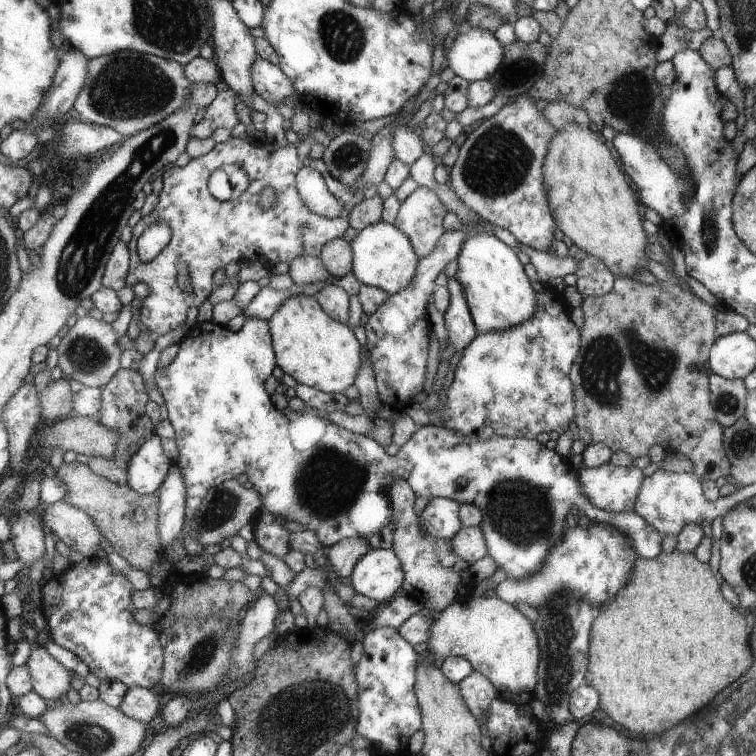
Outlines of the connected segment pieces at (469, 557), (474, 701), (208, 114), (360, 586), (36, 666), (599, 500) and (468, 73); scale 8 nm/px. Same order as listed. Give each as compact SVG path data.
M479 526L461 527L448 542L457 558L469 562L470 565L487 554L485 538Z
M472 671L463 681L458 682L458 686L468 709L477 718L484 719L489 706L497 698L493 684L483 674Z
M219 80L214 84L217 96L205 107L203 116L196 125L193 125L191 136L193 138L207 138L213 134L216 128L225 127L231 130L235 124L239 124L239 119L235 114L234 92L224 81Z
M372 546L350 574L351 587L362 594L383 604L391 598L404 582L404 570L399 559L391 549L377 549Z
M38 642L30 643L31 654L27 658L27 670L32 690L47 702L57 703L69 688L69 671L63 668Z
M609 462L595 468L579 467L581 492L587 500L595 508L615 514L633 511L643 478L639 468L616 467Z
M471 28L459 34L449 46L445 58L455 76L467 82L491 77L503 60L503 44L483 28Z

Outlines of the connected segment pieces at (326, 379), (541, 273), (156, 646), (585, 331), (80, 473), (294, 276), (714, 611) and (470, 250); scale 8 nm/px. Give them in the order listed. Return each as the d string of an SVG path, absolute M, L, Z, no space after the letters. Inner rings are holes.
M291 296L277 308L276 312L267 319L269 330L273 335L273 350L275 351L276 365L282 372L292 376L295 382L313 387L324 393L348 393L352 392L353 382L356 381L357 370L360 370L361 356L359 356L359 344L353 336L353 332L345 323L337 324L319 303L315 296Z
M521 244L517 249L529 257L529 263L535 269L538 282L543 283L549 277L564 277L566 274L573 274L577 269L577 259L572 256L553 256L550 252L539 252Z
M99 552L92 556L85 555L81 561L69 564L69 566L61 573L52 574L51 578L49 578L49 580L47 580L47 582L40 588L38 607L44 616L48 634L51 635L51 640L53 640L55 644L69 650L69 652L73 652L81 662L84 662L87 665L88 670L93 676L96 676L99 680L104 678L114 678L121 682L121 684L124 684L127 689L137 686L147 689L159 689L159 677L164 668L164 651L163 648L161 648L160 636L151 625L139 626L139 624L135 624L133 618L133 610L135 610L135 608L133 608L132 604L132 594L133 586L127 582L127 578L120 572L114 571L108 563L107 556Z
M614 276L610 291L603 296L587 296L580 303L583 312L581 346L573 361L569 378L575 387L577 440L582 444L603 443L611 452L625 452L632 459L645 456L647 450L657 444L665 452L679 452L691 464L693 472L701 480L713 480L729 476L731 464L724 460L722 442L724 428L716 420L712 404L709 404L707 382L701 380L703 362L707 360L709 346L715 338L715 312L709 304L683 290L672 281L657 281L645 285L638 280Z
M61 462L55 476L65 484L67 494L61 502L81 508L97 526L113 550L133 568L149 571L149 564L159 560L159 494L137 494L127 484L118 485L89 470L86 464Z
M299 255L288 263L288 275L292 282L299 286L309 286L317 282L327 282L329 278L338 280L331 276L319 256Z
M673 549L668 553L661 551L652 559L637 557L631 576L625 582L623 588L617 590L617 594L609 602L605 602L601 608L598 608L598 613L592 622L591 632L589 632L589 646L587 647L587 656L589 658L584 684L592 686L597 690L599 694L598 708L603 710L605 714L608 714L613 722L621 724L623 728L627 728L631 732L657 734L659 737L664 730L672 729L673 726L683 721L684 718L691 717L693 713L703 709L720 690L735 682L753 664L753 656L749 654L749 648L747 648L747 630L745 630L747 624L745 624L743 616L739 612L735 612L735 608L729 606L723 600L723 596L719 592L719 584L717 584L717 580L713 578L713 574L709 570L709 564L697 562L692 552L684 553Z
M473 233L461 244L459 254L454 258L457 270L455 280L459 282L465 302L469 309L475 330L483 332L499 332L511 326L517 326L533 316L536 309L537 296L533 298L530 280L523 272L515 252L499 241L495 235Z

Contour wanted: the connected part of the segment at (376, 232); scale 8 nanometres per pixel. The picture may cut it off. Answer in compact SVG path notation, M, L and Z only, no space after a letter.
M383 221L375 222L359 230L348 243L352 256L350 272L353 272L353 276L361 284L379 288L390 295L397 294L413 280L420 259L413 250L408 236L398 227Z

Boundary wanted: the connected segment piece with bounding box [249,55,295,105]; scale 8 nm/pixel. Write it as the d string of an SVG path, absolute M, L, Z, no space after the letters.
M259 55L253 58L253 64L249 68L249 78L251 78L253 91L272 105L278 104L283 98L295 92L281 69L259 58Z

